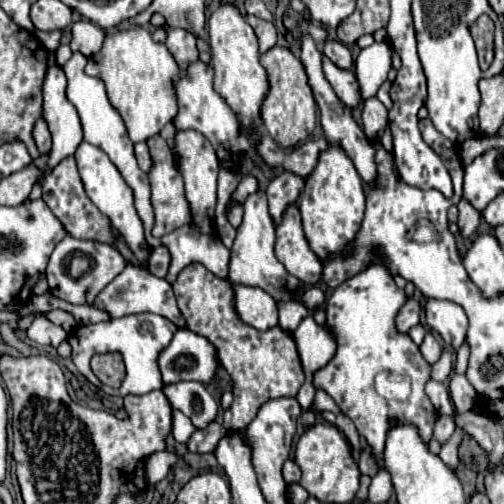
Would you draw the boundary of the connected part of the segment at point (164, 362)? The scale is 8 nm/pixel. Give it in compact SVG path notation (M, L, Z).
M180 328L170 346L160 354L158 364L164 384L180 380L198 380L208 384L214 378L220 360L214 344L210 344L204 336L188 328Z

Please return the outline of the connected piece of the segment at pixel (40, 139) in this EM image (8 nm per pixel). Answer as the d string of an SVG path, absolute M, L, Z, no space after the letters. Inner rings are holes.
M38 120L36 126L34 126L34 140L36 140L36 146L40 148L40 152L50 152L52 146L52 138L48 126L44 120ZM46 148L46 150L42 150Z

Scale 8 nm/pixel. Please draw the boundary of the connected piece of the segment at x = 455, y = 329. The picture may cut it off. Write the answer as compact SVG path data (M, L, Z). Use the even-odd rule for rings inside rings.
M426 300L424 314L428 326L442 336L444 344L452 346L454 350L458 350L464 344L468 318L458 304L448 300Z

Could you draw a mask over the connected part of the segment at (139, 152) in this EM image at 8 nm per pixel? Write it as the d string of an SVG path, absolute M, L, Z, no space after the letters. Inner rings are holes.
M138 142L134 146L134 152L136 152L136 160L138 160L138 166L148 172L150 166L152 166L152 160L150 160L150 154L148 154L148 146L144 142Z

